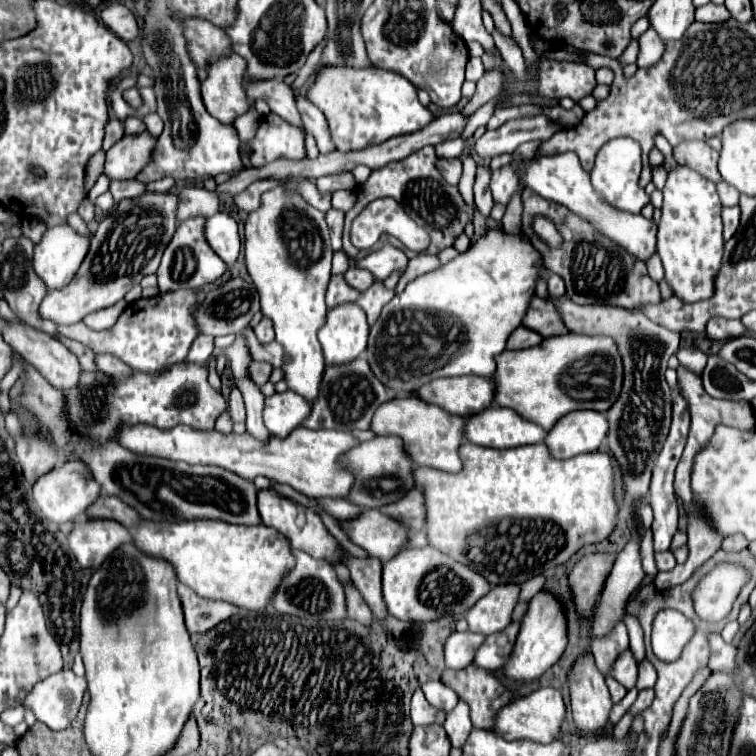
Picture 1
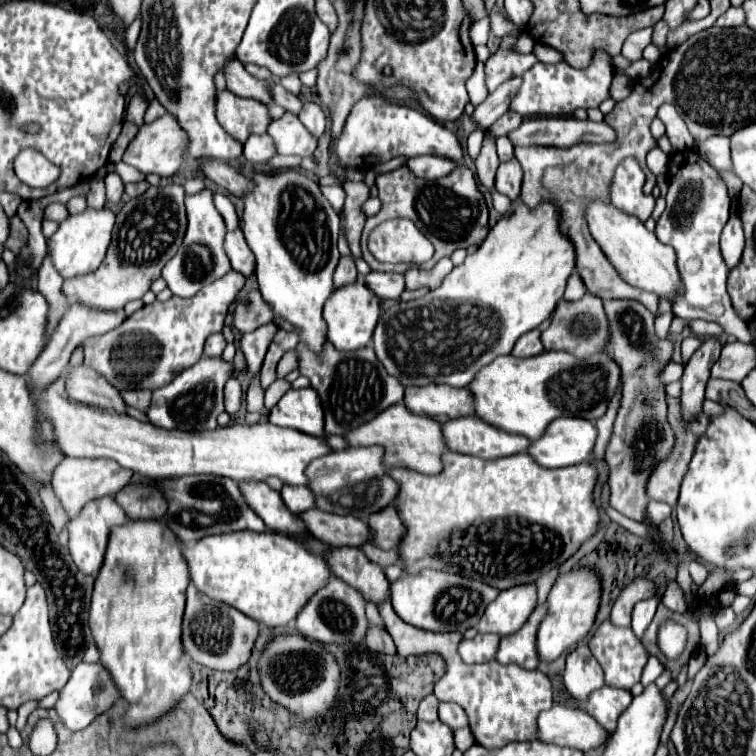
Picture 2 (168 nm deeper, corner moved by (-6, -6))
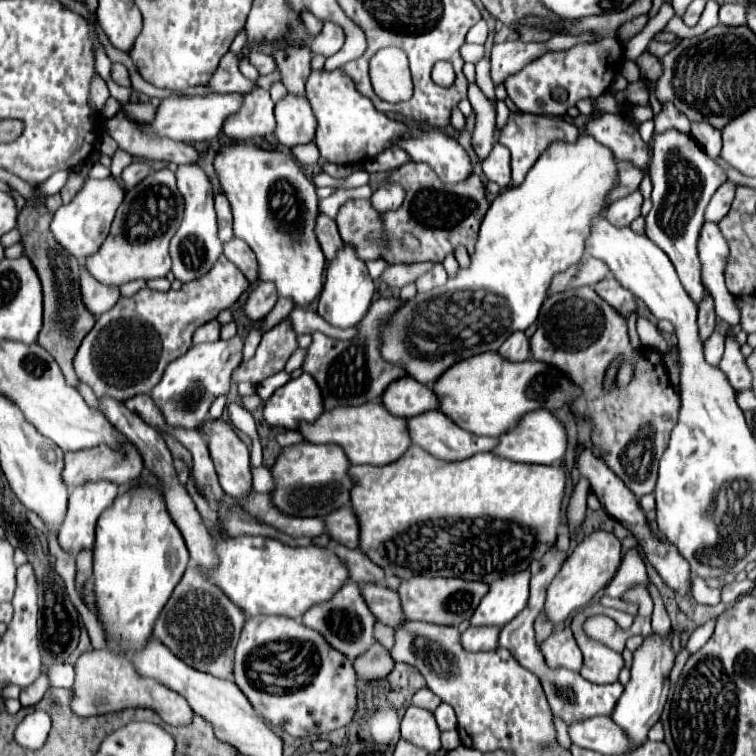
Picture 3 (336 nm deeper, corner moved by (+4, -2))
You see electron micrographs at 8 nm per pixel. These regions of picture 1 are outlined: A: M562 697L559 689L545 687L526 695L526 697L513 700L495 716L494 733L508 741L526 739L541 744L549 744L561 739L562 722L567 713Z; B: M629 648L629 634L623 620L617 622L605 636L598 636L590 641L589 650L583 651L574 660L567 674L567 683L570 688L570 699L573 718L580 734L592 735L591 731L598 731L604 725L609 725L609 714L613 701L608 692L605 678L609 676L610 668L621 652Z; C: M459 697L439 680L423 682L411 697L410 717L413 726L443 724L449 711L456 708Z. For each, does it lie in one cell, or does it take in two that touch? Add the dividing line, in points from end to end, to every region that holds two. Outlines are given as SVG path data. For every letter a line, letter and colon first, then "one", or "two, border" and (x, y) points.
A: one
B: two, border (589, 649), (596, 666), (606, 676)
C: two, border (421, 687), (425, 698), (433, 706), (447, 713)

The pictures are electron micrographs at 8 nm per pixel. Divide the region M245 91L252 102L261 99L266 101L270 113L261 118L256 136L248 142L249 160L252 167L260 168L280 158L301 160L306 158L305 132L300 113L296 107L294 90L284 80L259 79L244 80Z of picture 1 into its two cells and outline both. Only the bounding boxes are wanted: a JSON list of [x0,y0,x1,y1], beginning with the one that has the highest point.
[[244,79,303,128],[248,113,306,168]]

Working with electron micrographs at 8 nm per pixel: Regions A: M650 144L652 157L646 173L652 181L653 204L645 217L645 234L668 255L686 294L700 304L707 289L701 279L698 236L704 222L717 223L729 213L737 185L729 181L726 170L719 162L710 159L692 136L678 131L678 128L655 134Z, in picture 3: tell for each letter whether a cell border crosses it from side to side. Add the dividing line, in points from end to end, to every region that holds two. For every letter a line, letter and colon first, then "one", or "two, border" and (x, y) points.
A: two, border (728, 180), (709, 199), (704, 209), (705, 221)

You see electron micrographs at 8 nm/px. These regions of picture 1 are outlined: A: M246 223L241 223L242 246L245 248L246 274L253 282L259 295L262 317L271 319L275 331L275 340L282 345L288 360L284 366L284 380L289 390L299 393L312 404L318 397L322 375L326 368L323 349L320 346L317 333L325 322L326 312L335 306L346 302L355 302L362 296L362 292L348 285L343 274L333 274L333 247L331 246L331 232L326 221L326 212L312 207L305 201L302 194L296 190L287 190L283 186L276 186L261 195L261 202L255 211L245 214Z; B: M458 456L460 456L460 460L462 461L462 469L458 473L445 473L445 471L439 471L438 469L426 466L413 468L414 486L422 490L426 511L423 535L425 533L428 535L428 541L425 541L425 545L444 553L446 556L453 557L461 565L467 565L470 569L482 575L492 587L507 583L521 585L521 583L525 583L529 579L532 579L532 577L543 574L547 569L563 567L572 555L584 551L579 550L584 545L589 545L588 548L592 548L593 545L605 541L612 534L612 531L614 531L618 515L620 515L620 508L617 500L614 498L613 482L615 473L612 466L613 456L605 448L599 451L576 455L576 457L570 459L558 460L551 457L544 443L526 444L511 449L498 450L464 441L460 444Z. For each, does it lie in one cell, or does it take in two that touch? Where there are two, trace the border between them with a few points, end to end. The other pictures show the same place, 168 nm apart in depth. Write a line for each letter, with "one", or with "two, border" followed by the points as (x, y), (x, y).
A: two, border (333, 274), (329, 278), (324, 295), (324, 302), (327, 308)
B: one

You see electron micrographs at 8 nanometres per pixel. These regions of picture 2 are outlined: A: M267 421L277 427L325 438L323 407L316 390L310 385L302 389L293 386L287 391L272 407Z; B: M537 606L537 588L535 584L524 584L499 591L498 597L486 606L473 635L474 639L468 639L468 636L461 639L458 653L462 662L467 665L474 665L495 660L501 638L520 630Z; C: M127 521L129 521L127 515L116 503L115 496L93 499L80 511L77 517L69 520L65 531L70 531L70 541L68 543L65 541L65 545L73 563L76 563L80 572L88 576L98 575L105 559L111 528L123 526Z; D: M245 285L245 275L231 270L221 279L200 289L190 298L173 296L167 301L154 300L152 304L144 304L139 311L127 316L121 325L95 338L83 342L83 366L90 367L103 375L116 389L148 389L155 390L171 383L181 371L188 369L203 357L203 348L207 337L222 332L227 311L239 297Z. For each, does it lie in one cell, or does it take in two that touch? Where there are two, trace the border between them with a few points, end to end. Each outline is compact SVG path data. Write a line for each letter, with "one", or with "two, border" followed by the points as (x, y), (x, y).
A: one
B: two, border (475, 633), (491, 632), (497, 634), (500, 638)
C: one
D: one

